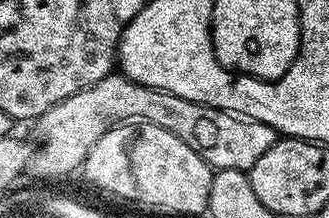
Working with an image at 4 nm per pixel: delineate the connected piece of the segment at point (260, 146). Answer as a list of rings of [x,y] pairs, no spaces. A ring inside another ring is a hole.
[[[113,72],[107,74],[98,84],[94,84],[88,90],[78,92],[66,100],[62,100],[54,108],[50,108],[41,118],[35,119],[36,134],[44,141],[44,151],[40,158],[44,161],[44,170],[48,174],[68,174],[71,170],[79,171],[83,167],[86,156],[106,132],[110,132],[115,126],[132,124],[137,122],[149,122],[158,124],[158,128],[166,128],[166,132],[174,132],[178,140],[185,142],[202,160],[217,171],[226,169],[238,169],[249,171],[254,164],[258,164],[259,158],[266,156],[266,152],[278,140],[278,132],[270,128],[264,122],[253,118],[229,114],[226,110],[219,110],[213,106],[203,106],[190,100],[182,100],[182,96],[174,96],[165,90],[155,90],[149,86],[143,86],[137,82],[125,78],[123,73]]]

